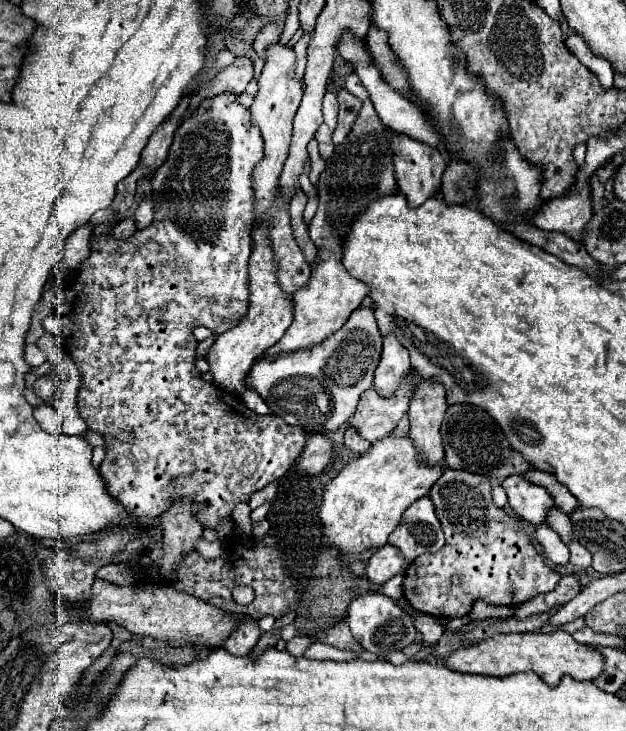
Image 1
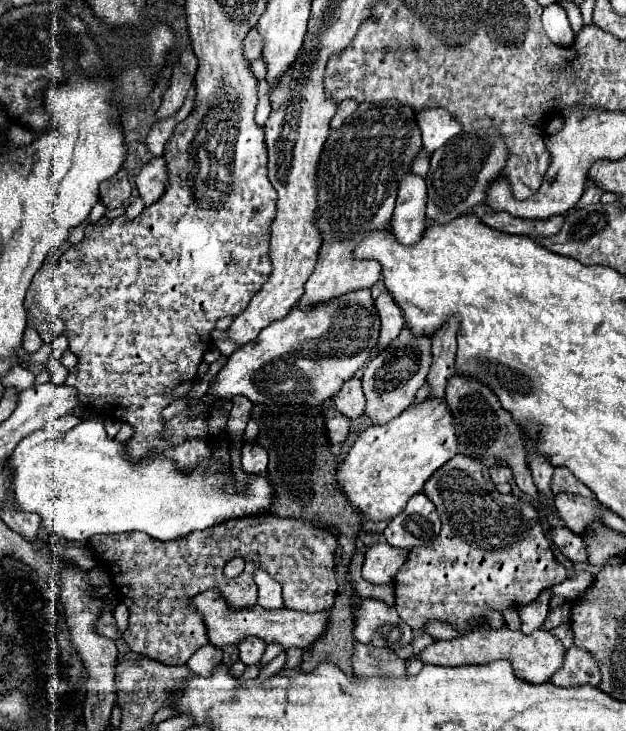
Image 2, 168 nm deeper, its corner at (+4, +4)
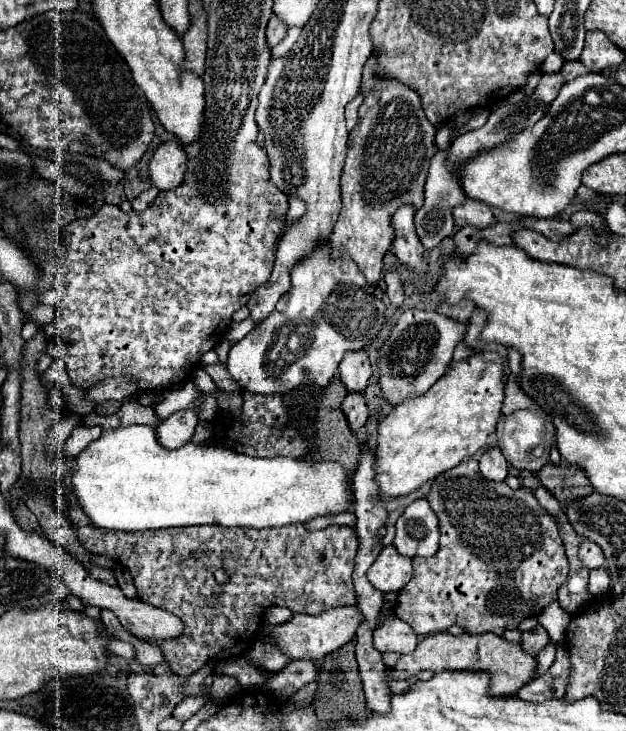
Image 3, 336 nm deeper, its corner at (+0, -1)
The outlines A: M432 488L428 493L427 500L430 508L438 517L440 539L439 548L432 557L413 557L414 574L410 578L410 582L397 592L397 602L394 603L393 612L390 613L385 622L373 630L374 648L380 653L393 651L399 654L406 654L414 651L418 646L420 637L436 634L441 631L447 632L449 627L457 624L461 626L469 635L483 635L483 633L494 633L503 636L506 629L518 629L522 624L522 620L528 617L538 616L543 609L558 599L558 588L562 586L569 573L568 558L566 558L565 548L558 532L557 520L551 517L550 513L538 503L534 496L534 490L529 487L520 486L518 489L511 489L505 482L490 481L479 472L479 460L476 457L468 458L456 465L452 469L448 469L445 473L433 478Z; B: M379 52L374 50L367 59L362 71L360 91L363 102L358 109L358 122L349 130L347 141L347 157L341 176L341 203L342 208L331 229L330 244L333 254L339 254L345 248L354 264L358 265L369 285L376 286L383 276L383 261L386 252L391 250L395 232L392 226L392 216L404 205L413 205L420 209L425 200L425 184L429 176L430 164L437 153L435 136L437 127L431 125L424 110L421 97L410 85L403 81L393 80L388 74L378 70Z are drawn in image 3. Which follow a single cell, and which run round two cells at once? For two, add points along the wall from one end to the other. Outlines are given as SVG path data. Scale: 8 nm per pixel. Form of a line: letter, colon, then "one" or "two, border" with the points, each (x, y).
A: two, border (392, 613), (404, 620), (420, 636)
B: one

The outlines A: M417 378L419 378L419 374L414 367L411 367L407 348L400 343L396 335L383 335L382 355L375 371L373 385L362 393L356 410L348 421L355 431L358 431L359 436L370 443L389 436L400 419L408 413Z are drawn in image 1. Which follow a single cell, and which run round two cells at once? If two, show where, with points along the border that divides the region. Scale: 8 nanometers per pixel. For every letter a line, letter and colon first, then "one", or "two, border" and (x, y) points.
A: two, border (410, 366), (400, 386), (391, 394), (382, 395), (372, 385)

